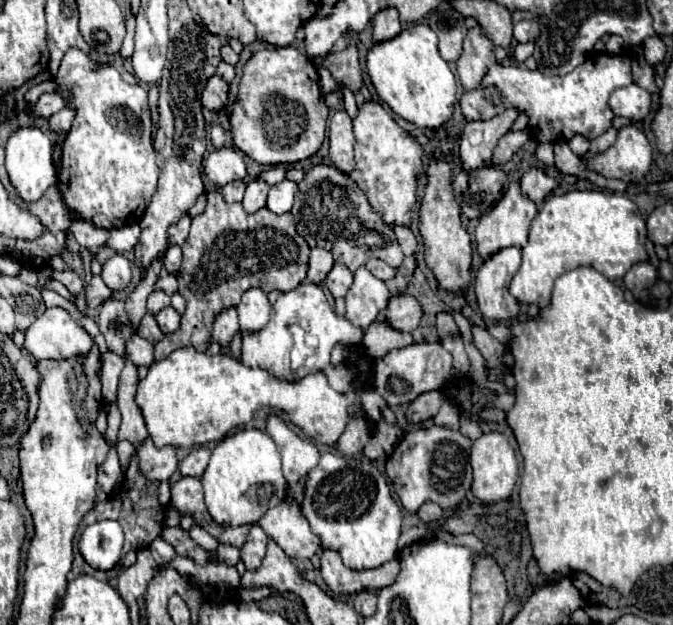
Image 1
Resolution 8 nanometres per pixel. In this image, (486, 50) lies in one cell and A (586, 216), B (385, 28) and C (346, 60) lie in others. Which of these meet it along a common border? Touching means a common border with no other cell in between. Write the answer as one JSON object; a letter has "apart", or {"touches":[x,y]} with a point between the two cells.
{"A":"apart","B":"apart","C":"apart"}

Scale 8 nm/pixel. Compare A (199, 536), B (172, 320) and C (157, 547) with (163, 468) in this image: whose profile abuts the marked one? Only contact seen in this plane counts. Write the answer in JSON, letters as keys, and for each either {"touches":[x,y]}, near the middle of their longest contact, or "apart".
{"A":"apart","B":"apart","C":"apart"}

